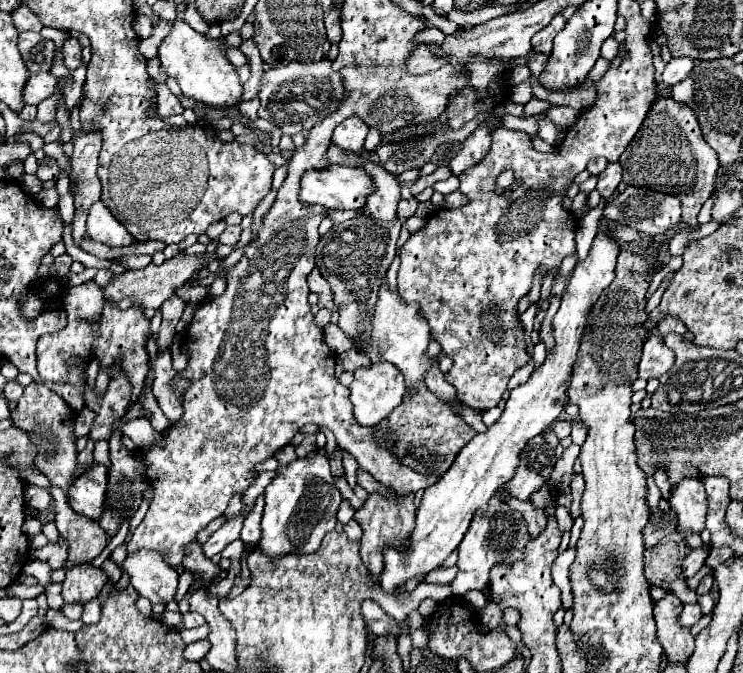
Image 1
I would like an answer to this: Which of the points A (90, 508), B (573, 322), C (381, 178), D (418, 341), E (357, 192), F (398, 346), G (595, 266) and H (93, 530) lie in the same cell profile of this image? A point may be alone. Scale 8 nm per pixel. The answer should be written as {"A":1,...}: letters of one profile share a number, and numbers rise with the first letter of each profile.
{"A":1,"B":2,"C":3,"D":4,"E":5,"F":4,"G":2,"H":6}

